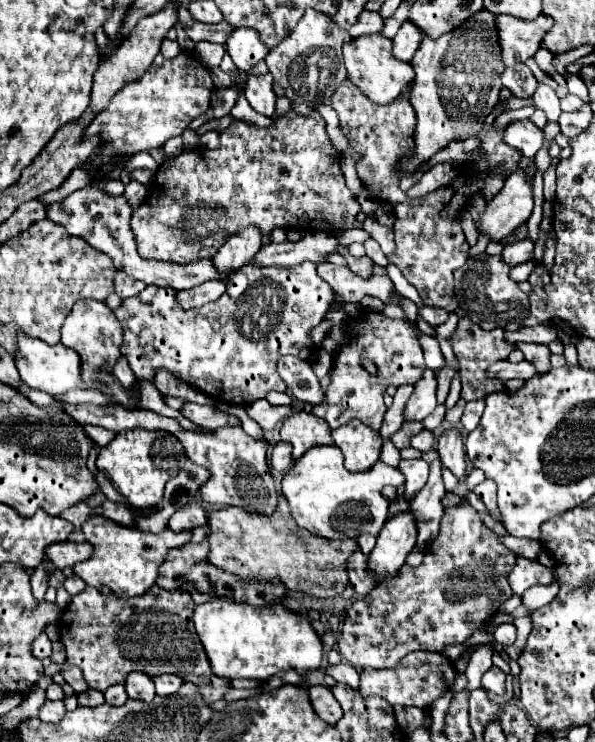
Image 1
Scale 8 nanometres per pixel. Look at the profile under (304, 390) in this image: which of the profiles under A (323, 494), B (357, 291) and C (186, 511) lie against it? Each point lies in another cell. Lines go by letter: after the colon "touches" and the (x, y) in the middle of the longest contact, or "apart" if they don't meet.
A: apart
B: apart
C: apart

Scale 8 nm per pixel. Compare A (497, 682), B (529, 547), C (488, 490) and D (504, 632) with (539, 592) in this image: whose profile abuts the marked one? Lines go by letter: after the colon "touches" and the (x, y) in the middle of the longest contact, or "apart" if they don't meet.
A: apart
B: apart
C: apart
D: apart

